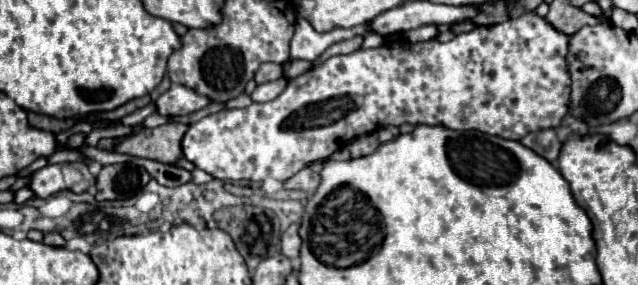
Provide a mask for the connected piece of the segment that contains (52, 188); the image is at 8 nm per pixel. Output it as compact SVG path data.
M53 164L53 166L45 166L41 170L37 170L31 178L31 190L39 196L39 198L49 198L61 190L67 190L67 184L63 182L63 172L61 172L61 164Z

